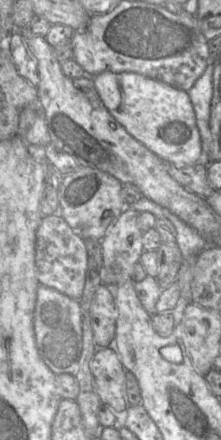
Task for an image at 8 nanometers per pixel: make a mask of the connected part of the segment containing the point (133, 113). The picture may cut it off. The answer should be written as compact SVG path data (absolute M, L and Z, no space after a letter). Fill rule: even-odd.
M104 71L92 79L100 99L115 120L163 162L186 167L203 159L195 112L186 91L135 72Z

